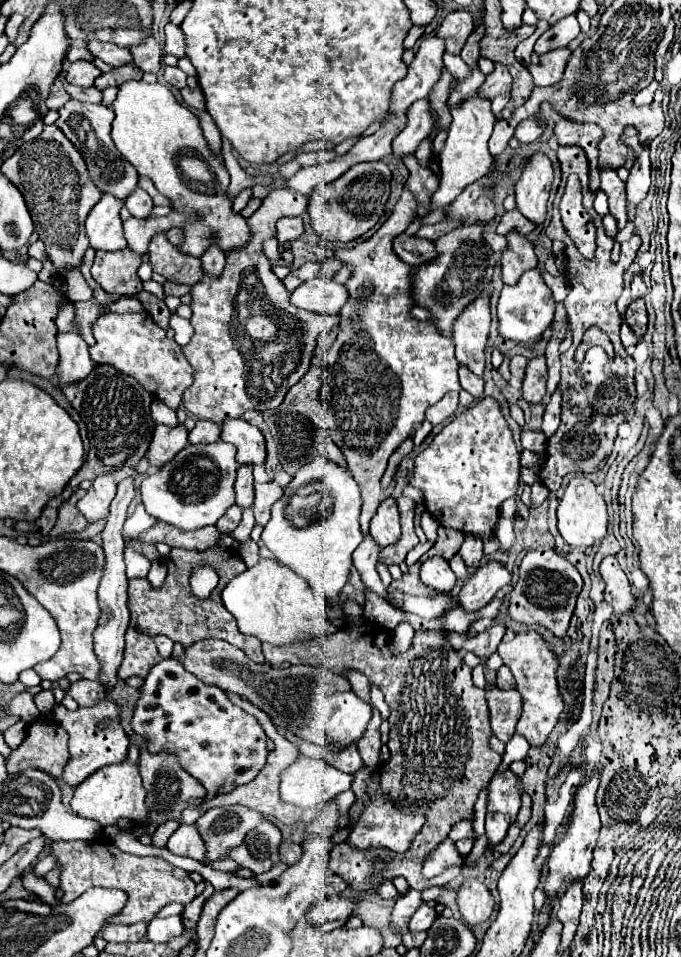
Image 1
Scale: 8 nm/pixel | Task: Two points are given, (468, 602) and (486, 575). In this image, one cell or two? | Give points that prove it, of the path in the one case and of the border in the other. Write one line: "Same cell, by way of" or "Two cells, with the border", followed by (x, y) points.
Same cell, by way of (473, 598)

